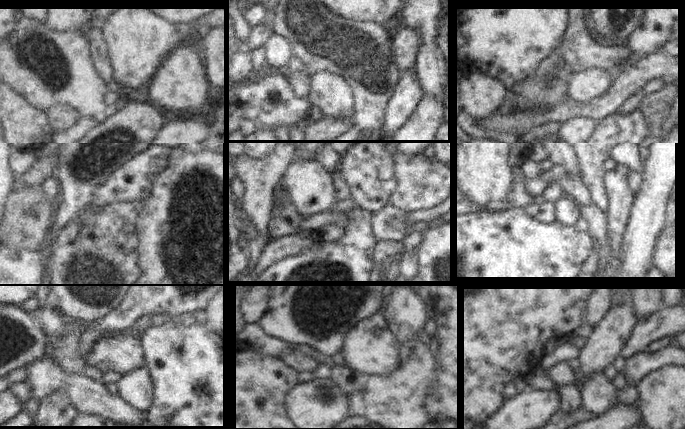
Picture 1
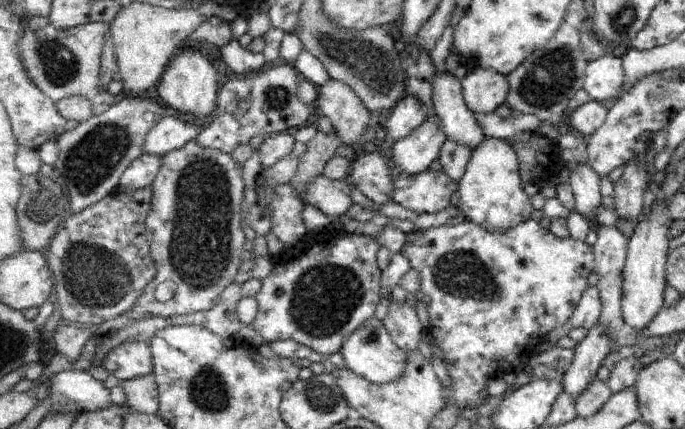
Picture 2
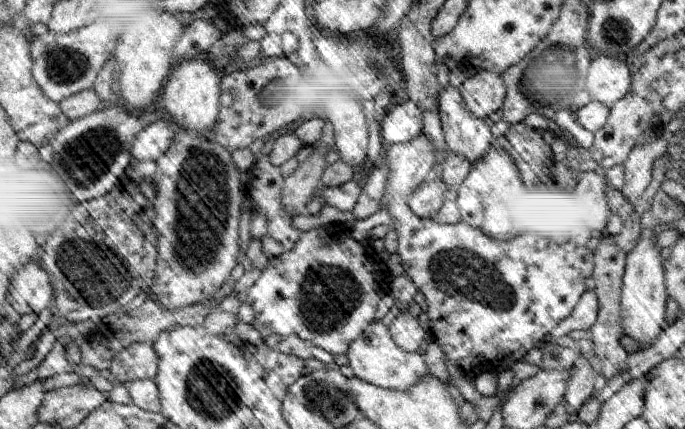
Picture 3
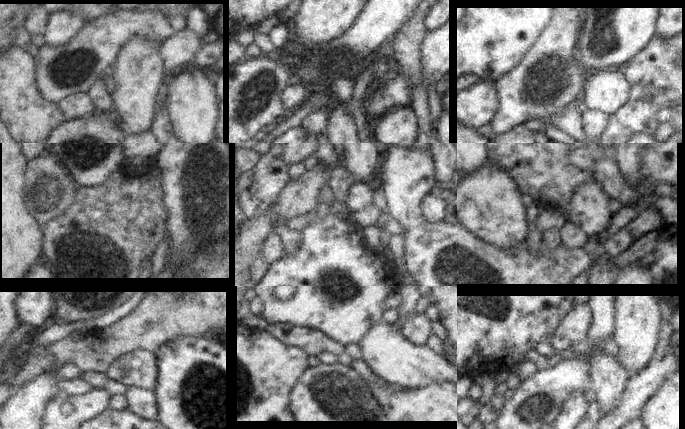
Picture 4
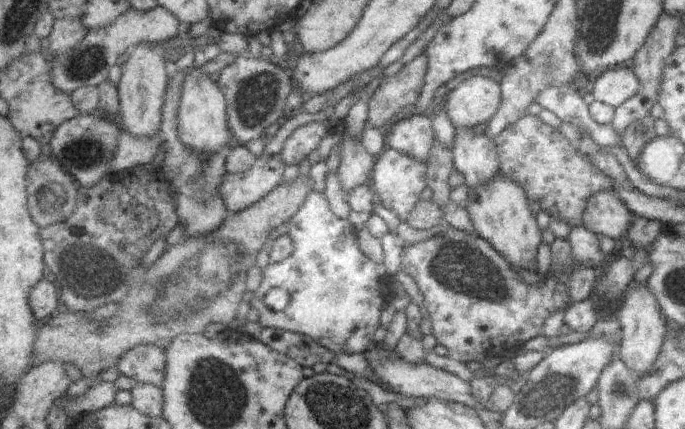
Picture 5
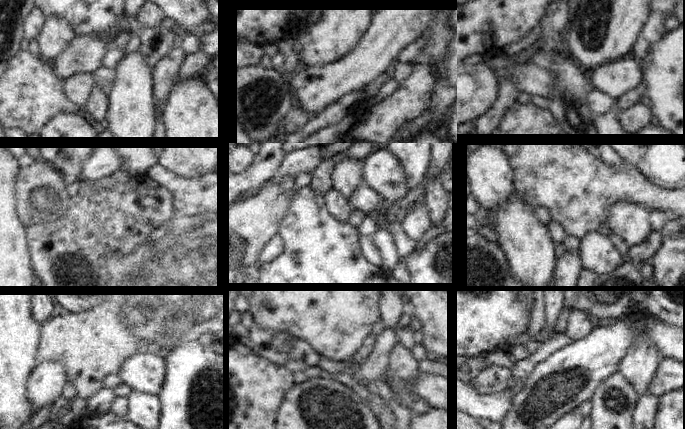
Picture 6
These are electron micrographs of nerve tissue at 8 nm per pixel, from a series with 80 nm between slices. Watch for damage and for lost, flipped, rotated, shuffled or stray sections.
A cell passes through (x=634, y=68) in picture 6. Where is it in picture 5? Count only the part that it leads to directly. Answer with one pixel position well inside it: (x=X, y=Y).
(x=615, y=87)

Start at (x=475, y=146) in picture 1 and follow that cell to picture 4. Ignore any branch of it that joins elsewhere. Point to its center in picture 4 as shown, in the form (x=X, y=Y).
(x=488, y=202)

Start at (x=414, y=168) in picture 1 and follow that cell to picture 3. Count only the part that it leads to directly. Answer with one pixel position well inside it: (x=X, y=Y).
(x=429, y=200)

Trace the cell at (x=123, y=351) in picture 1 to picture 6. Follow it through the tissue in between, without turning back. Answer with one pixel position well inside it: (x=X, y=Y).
(x=146, y=373)

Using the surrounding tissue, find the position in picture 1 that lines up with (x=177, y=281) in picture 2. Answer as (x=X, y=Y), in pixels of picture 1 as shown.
(x=172, y=279)

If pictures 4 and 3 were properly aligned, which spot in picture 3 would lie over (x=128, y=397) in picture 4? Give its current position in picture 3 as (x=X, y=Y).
(x=131, y=391)

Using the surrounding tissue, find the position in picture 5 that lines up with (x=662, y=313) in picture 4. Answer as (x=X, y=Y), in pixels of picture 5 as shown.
(x=668, y=304)

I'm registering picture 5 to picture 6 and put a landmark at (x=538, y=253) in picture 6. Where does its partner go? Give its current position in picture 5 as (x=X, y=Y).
(x=528, y=251)

